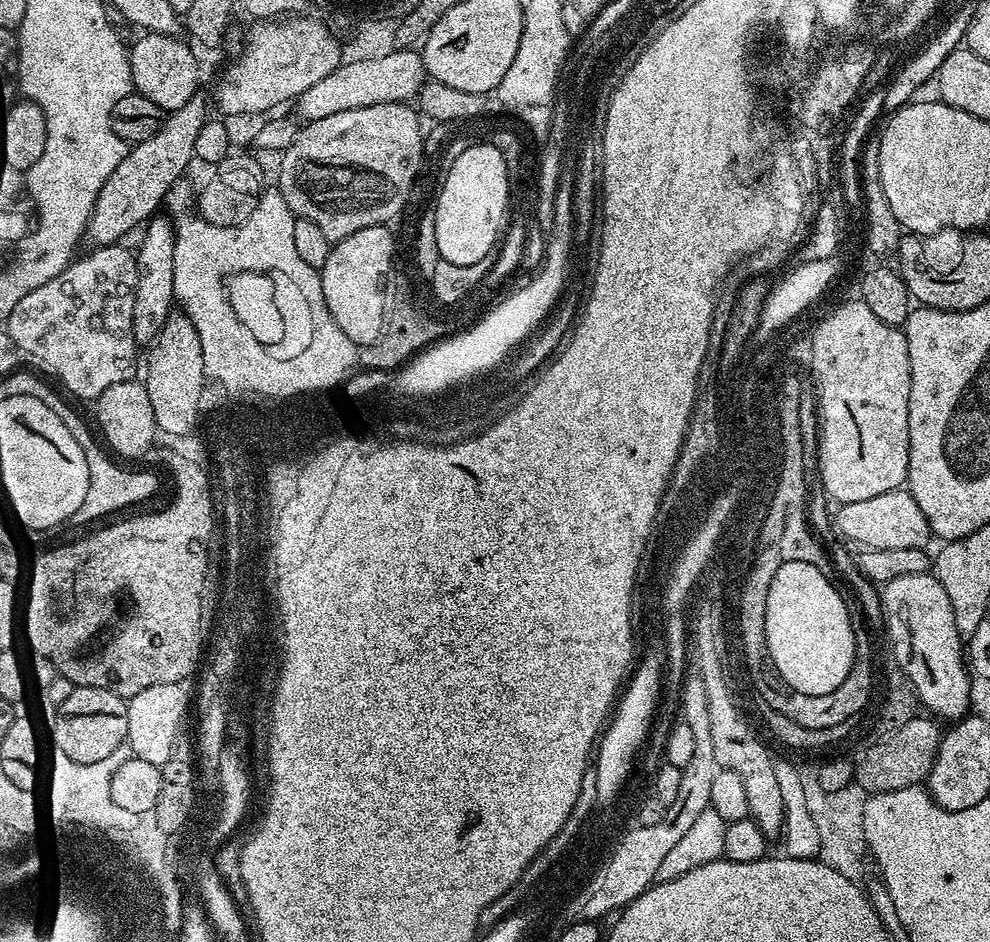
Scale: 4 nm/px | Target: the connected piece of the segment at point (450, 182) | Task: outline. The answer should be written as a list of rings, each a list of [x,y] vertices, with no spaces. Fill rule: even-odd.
[[[487,144],[483,148],[472,148],[471,154],[466,154],[464,156],[459,156],[458,158],[452,156],[450,160],[450,166],[448,168],[448,173],[444,176],[444,185],[440,188],[440,197],[435,197],[434,203],[436,205],[437,217],[434,223],[434,238],[437,240],[437,252],[440,255],[440,259],[446,262],[452,262],[459,266],[470,266],[471,263],[476,263],[482,258],[486,258],[487,255],[493,254],[494,246],[501,239],[502,233],[506,228],[506,218],[504,220],[504,215],[509,215],[510,209],[508,207],[508,197],[504,195],[504,178],[507,176],[504,164],[498,162],[498,157],[494,148],[488,146]]]

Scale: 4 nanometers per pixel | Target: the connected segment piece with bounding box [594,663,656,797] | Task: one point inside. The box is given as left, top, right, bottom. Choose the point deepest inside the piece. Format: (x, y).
(614, 763)

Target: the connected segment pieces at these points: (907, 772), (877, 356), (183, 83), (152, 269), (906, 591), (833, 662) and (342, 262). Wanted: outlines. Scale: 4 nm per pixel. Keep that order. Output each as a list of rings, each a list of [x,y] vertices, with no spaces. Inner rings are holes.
[[[920,714],[916,719],[902,726],[892,728],[885,740],[880,740],[855,765],[854,780],[868,794],[873,792],[889,792],[902,790],[906,786],[923,785],[927,781],[930,770],[934,766],[934,758],[938,754],[938,746],[942,728],[931,715]]]
[[[859,298],[840,304],[828,317],[821,319],[820,332],[816,336],[816,373],[811,375],[814,381],[816,406],[819,413],[819,468],[824,483],[824,491],[837,505],[850,502],[862,502],[865,498],[878,498],[890,490],[901,487],[908,479],[908,455],[910,454],[910,434],[908,433],[908,415],[910,414],[910,354],[906,338],[900,328],[882,322],[882,318],[872,316],[871,311],[863,308]]]
[[[144,32],[136,45],[131,45],[132,82],[135,91],[158,102],[165,113],[177,112],[190,98],[197,95],[200,84],[200,64],[192,53],[191,43],[183,44],[180,36],[167,36],[157,32]]]
[[[157,214],[147,221],[143,229],[144,237],[138,247],[140,281],[136,287],[136,305],[134,306],[134,338],[137,345],[151,346],[166,326],[169,316],[173,315],[172,304],[176,298],[176,230],[173,221],[164,214]]]
[[[928,572],[894,578],[894,582],[883,585],[880,606],[882,624],[888,627],[888,640],[892,643],[892,656],[896,659],[897,666],[904,671],[901,672],[903,679],[912,685],[917,701],[923,707],[925,704],[929,708],[925,709],[941,721],[963,720],[970,712],[972,680],[966,663],[966,648],[958,634],[958,626],[954,626],[954,610],[950,606],[950,598],[946,598],[946,590],[942,590],[942,582],[938,582],[935,575]]]
[[[786,562],[777,568],[770,582],[770,594],[766,594],[765,636],[770,658],[791,688],[811,696],[825,696],[837,690],[855,660],[855,629],[848,625],[848,620],[844,620],[838,587],[824,577],[824,572],[825,569],[815,563]]]
[[[382,224],[366,226],[366,230],[358,230],[358,234],[350,234],[350,238],[335,241],[329,250],[329,258],[323,268],[319,269],[326,306],[334,322],[338,322],[338,330],[342,330],[342,334],[346,334],[346,338],[350,338],[350,342],[355,344],[359,340],[373,340],[376,332],[380,332],[384,309],[384,272],[388,272],[388,259],[398,256],[396,240],[392,237],[390,229],[391,227]]]

